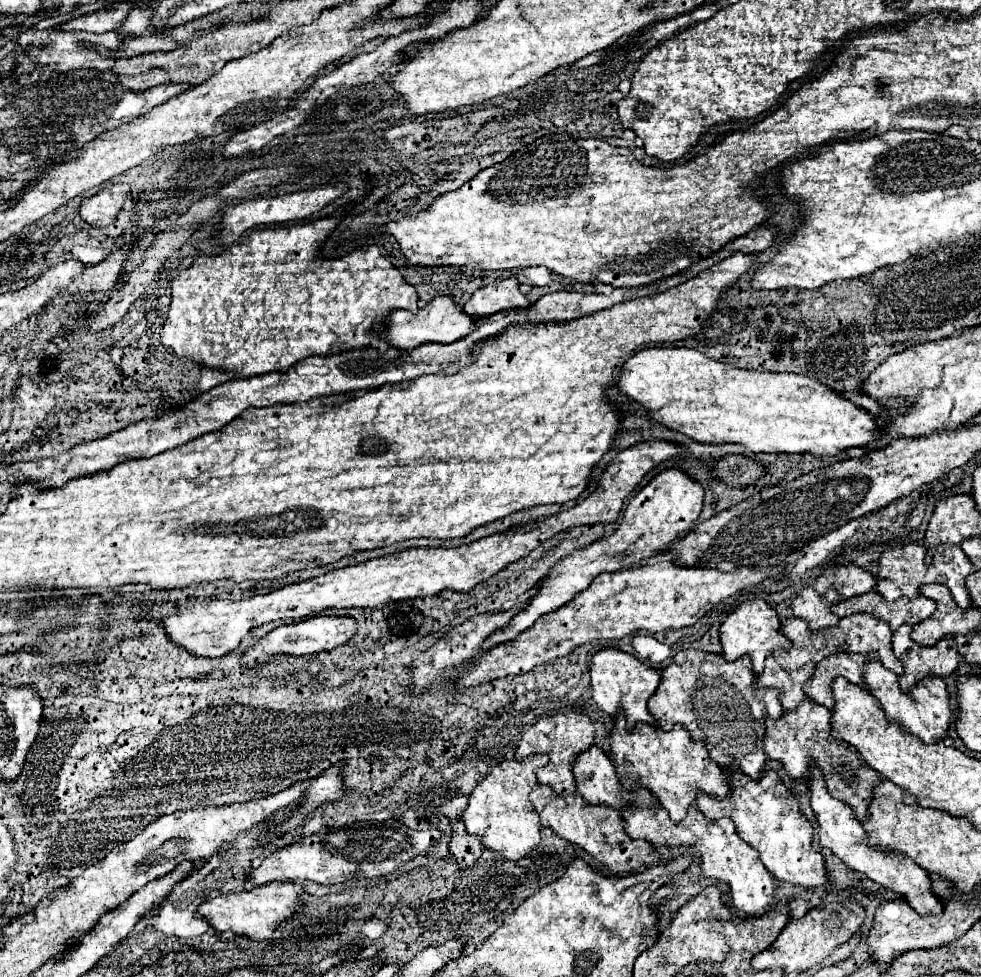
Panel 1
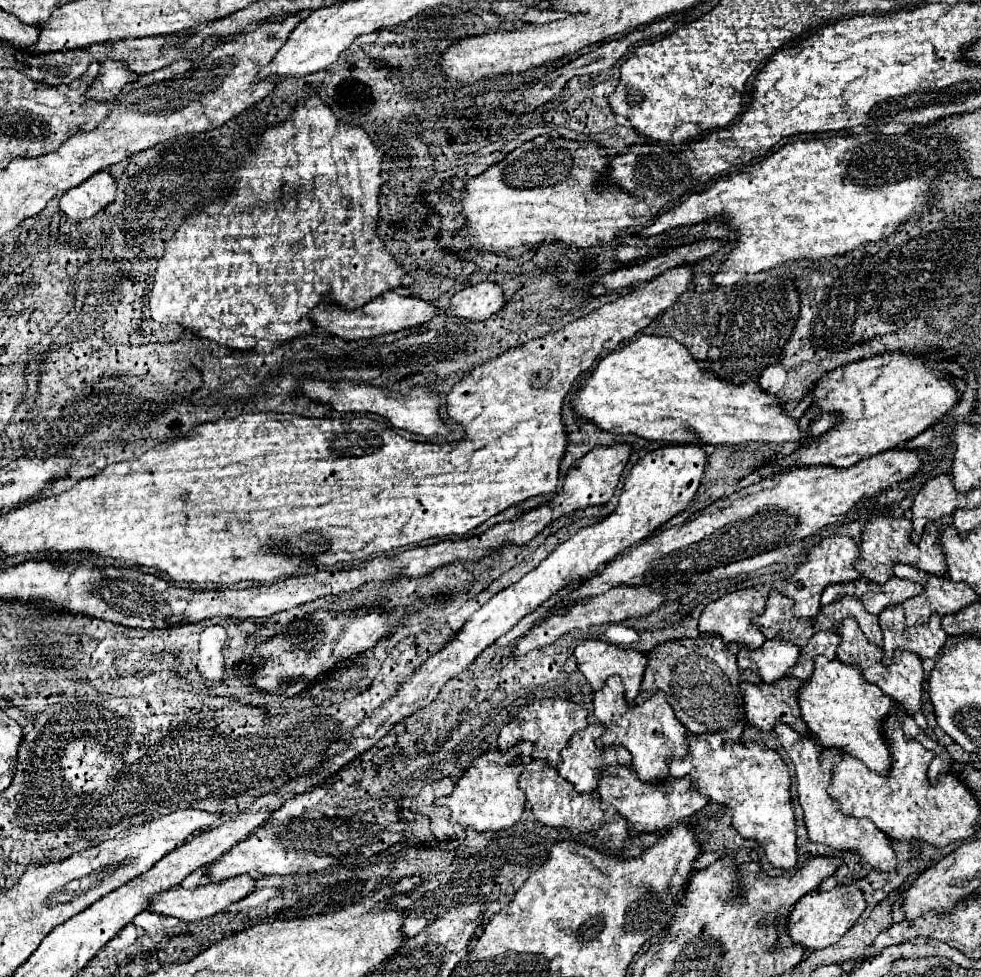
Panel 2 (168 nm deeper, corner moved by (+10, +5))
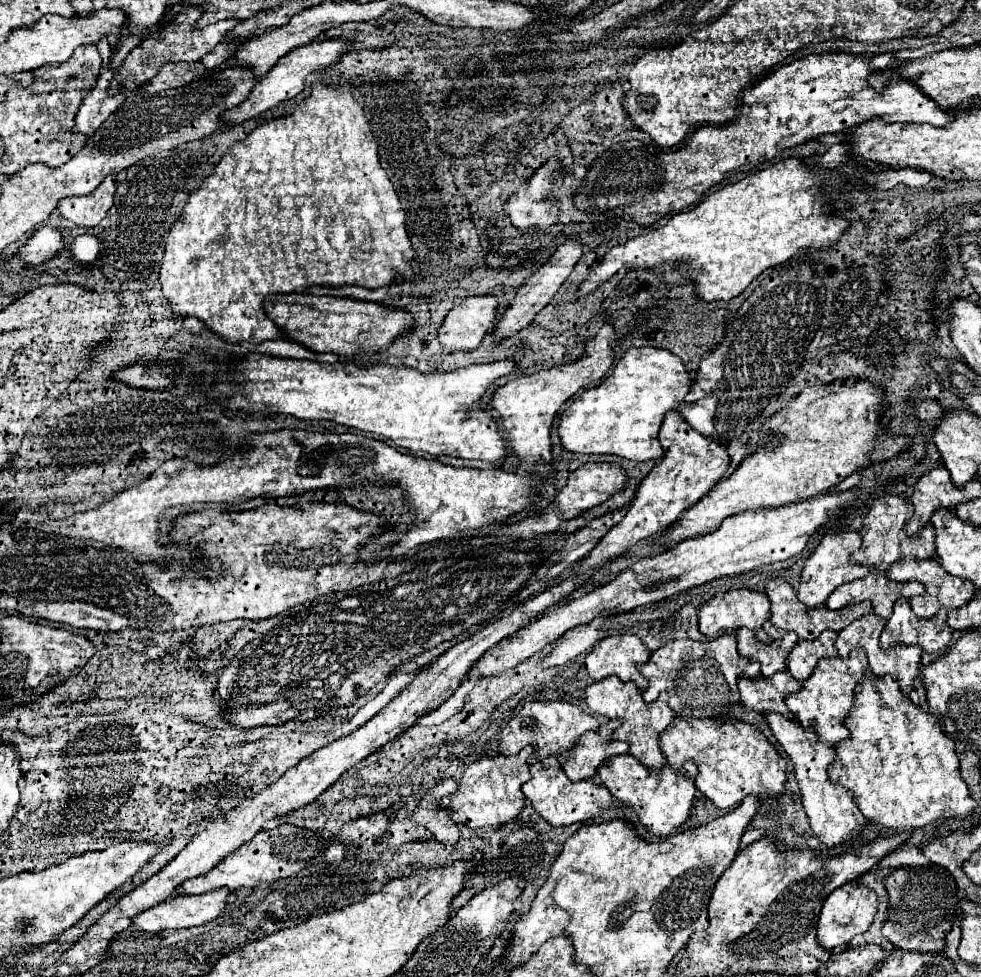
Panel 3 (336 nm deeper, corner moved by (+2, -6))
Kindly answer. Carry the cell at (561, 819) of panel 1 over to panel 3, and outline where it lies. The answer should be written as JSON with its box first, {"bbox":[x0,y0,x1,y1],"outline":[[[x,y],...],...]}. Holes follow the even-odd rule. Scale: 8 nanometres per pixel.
{"bbox":[523,758,612,826],"outline":[[[545,758],[541,762],[535,762],[529,766],[531,770],[531,780],[523,786],[523,794],[527,800],[531,800],[531,806],[535,812],[549,822],[551,826],[569,826],[581,820],[591,820],[609,811],[612,803],[612,795],[605,786],[595,784],[593,780],[581,780],[581,782],[571,782],[557,758]]]}

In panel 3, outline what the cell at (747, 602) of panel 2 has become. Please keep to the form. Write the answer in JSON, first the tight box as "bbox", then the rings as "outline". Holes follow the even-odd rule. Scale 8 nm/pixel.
{"bbox":[699,590,771,642],"outline":[[[729,590],[725,594],[717,594],[713,600],[709,600],[701,610],[699,610],[699,630],[707,636],[713,638],[723,630],[737,632],[739,628],[749,628],[761,642],[771,642],[771,638],[763,632],[763,622],[771,618],[771,602],[765,594],[755,592],[755,590]]]}

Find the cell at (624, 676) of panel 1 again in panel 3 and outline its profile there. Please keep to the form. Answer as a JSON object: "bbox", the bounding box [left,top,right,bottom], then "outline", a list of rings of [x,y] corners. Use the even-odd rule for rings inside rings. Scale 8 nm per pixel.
{"bbox":[585,634,649,690],"outline":[[[631,634],[611,636],[599,642],[587,656],[585,668],[593,680],[617,676],[621,680],[633,680],[639,690],[647,688],[647,680],[639,672],[639,664],[649,660],[645,644]]]}

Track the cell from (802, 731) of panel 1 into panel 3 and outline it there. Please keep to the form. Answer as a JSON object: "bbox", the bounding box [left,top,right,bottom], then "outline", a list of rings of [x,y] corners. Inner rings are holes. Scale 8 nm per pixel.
{"bbox":[739,670,803,720],"outline":[[[787,670],[773,674],[773,678],[759,678],[759,680],[741,678],[739,682],[741,702],[747,708],[755,712],[779,712],[789,720],[793,720],[795,716],[789,712],[785,696],[791,692],[799,692],[801,688],[803,684],[797,682]]]}

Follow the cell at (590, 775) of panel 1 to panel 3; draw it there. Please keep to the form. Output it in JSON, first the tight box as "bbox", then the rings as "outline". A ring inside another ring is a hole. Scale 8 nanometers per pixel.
{"bbox":[563,722,627,780],"outline":[[[607,722],[579,738],[571,754],[563,760],[563,770],[569,780],[593,780],[601,762],[627,752],[625,742],[611,742],[615,728],[619,728],[619,722]]]}

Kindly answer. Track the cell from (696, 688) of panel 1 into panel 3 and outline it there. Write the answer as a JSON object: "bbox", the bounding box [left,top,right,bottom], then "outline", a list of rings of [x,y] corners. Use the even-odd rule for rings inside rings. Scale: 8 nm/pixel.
{"bbox":[641,634,761,720],"outline":[[[723,634],[709,642],[695,640],[669,640],[655,650],[647,664],[641,666],[641,674],[649,680],[643,692],[645,702],[653,702],[665,690],[669,694],[669,706],[677,718],[715,718],[731,720],[731,708],[739,706],[739,678],[759,680],[761,672],[757,662],[745,662],[737,654],[735,634]]]}

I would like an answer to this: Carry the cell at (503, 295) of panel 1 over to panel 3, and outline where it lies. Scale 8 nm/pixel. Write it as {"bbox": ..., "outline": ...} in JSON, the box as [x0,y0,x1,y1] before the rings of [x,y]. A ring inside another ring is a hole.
{"bbox":[439,296,499,352],"outline":[[[471,296],[461,300],[439,328],[445,352],[475,350],[481,338],[493,330],[499,300],[495,296]]]}

